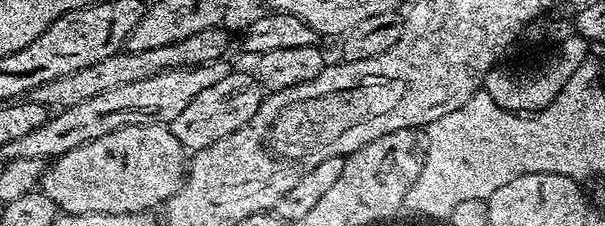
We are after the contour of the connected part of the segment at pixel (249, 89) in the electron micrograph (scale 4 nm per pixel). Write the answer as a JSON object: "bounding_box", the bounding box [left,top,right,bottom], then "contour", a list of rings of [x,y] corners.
{"bounding_box":[170,72,265,152],"contour":[[[229,72],[226,80],[218,80],[218,84],[198,92],[198,96],[186,104],[186,109],[179,116],[174,116],[170,123],[174,140],[178,140],[178,144],[182,144],[188,152],[205,150],[210,144],[230,136],[230,132],[238,132],[238,128],[242,128],[242,124],[258,112],[265,97],[265,91],[251,73]]]}

